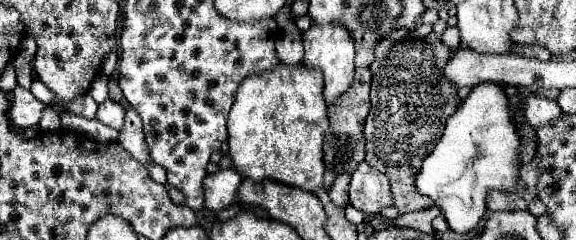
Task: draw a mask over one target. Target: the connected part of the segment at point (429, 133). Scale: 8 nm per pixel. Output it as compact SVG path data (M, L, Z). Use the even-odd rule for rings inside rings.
M410 38L410 40L394 42L390 46L390 52L384 58L380 58L380 60L376 58L370 64L370 70L372 70L372 92L370 92L372 108L370 108L370 114L368 114L366 124L364 124L366 162L372 168L376 168L378 172L384 172L388 176L390 186L392 186L392 194L394 194L394 208L398 208L400 214L428 210L434 206L434 204L430 204L430 200L426 200L426 196L422 196L418 192L414 180L420 172L424 158L438 144L448 116L452 116L460 106L458 88L454 88L454 84L450 84L450 80L446 80L446 76L442 76L442 68L446 64L446 60L450 60L450 56L456 50L458 48L446 46L442 40L428 42L428 40Z

